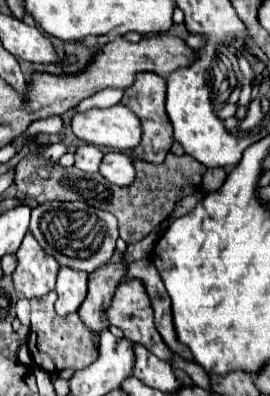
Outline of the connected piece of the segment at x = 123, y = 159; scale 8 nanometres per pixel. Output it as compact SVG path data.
M108 152L102 160L100 174L116 186L130 186L136 176L134 166L132 166L132 158L124 152Z

